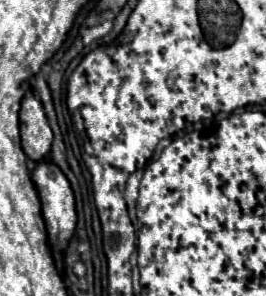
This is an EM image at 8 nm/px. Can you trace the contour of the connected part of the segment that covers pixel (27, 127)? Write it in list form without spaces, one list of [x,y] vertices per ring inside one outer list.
[[[26,95],[20,107],[22,149],[32,161],[42,161],[52,145],[52,129],[48,125],[42,103],[34,95]]]

